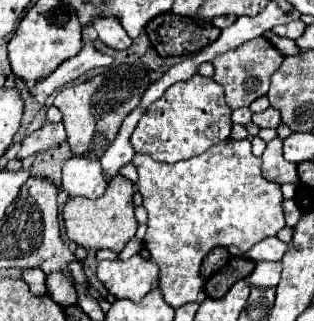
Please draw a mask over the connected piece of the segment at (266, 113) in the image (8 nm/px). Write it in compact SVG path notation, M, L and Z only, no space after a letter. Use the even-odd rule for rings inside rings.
M267 108L259 114L253 114L253 122L259 126L259 128L277 128L281 124L281 114L277 114L275 108Z

